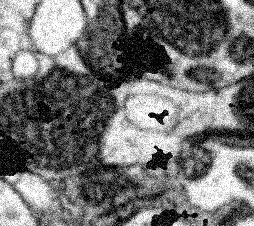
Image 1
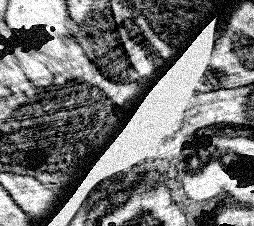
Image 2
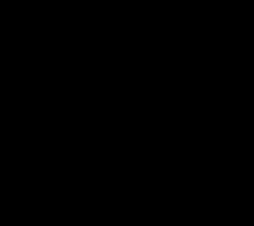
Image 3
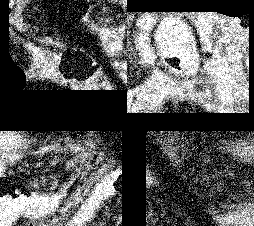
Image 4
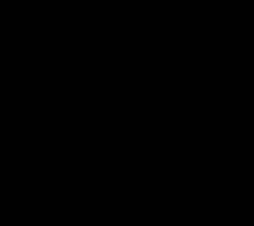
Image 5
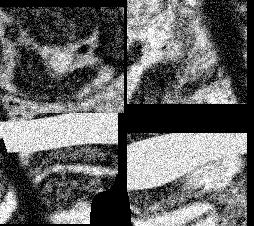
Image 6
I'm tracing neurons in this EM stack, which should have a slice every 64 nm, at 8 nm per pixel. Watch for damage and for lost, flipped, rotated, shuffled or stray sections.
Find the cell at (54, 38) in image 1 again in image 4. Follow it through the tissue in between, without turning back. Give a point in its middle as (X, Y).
(174, 45)

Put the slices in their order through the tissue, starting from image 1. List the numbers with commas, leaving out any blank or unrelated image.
1, 2, 4, 6

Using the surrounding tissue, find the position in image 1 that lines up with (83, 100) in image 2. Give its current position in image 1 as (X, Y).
(69, 88)

